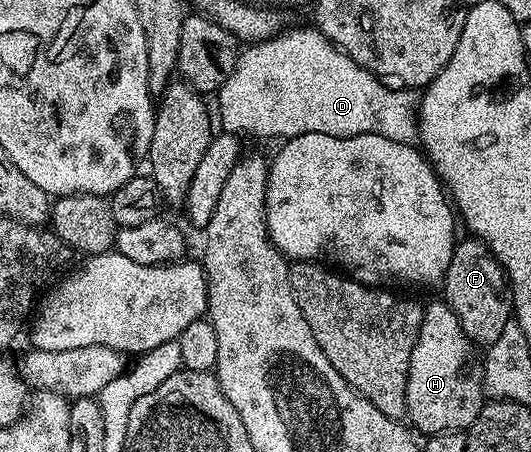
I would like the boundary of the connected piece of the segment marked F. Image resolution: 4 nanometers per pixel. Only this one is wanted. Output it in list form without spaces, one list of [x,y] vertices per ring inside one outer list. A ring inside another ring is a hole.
[[[459,240],[452,251],[444,282],[444,300],[456,319],[460,319],[460,327],[464,327],[468,339],[475,346],[488,347],[496,343],[500,331],[504,331],[504,323],[512,319],[512,297],[507,292],[508,282],[502,265],[481,241],[469,240]]]

